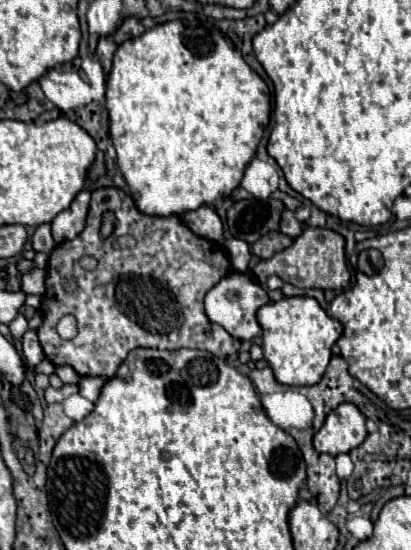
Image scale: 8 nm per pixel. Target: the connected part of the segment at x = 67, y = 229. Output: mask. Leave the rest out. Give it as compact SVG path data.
M81 190L75 196L75 200L71 202L71 206L53 218L51 232L53 232L53 238L57 244L61 244L65 240L73 240L83 232L85 218L89 212L89 198L91 198L91 192Z

